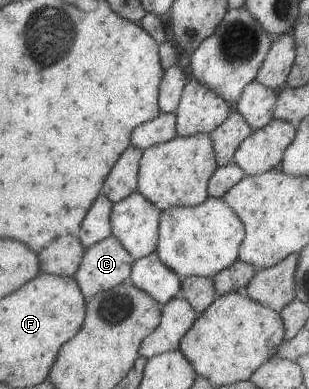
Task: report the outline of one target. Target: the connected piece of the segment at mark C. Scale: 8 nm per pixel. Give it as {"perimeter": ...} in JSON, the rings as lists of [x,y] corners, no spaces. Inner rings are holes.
{"perimeter":[[[112,236],[85,248],[79,269],[73,275],[84,300],[128,281],[133,261]]]}

